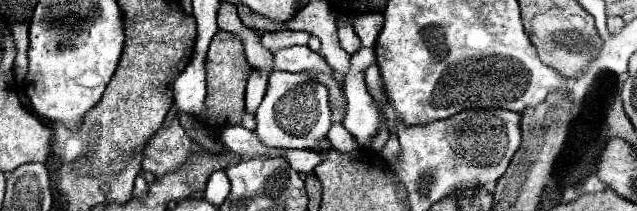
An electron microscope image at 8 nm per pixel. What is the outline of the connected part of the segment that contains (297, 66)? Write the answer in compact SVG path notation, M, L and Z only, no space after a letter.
M299 45L277 51L275 53L273 71L289 71L289 73L317 71L317 73L331 75L339 83L339 87L343 83L343 75L337 73L337 71L333 71L319 53L313 53L309 47L299 47Z

